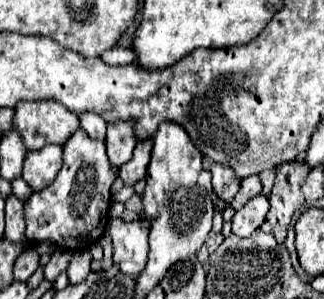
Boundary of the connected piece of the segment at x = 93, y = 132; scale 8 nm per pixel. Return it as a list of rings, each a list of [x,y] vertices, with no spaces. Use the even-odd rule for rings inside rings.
[[[83,113],[83,115],[79,117],[79,121],[81,121],[81,129],[83,129],[91,139],[101,139],[101,141],[105,141],[107,123],[105,123],[101,117],[97,117],[97,115],[93,115],[93,113]]]

